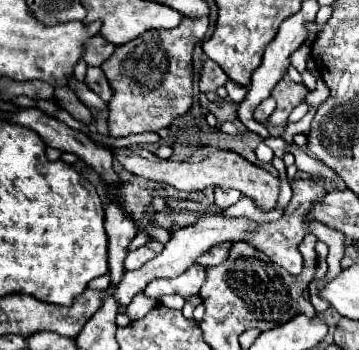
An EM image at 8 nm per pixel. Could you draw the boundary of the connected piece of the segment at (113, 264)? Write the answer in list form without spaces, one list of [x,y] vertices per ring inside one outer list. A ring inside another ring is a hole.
[[[111,202],[105,206],[105,230],[109,236],[109,276],[111,286],[115,286],[123,276],[123,260],[125,260],[125,248],[131,242],[131,238],[137,234],[137,228],[133,226],[133,220],[117,206],[117,202]]]

